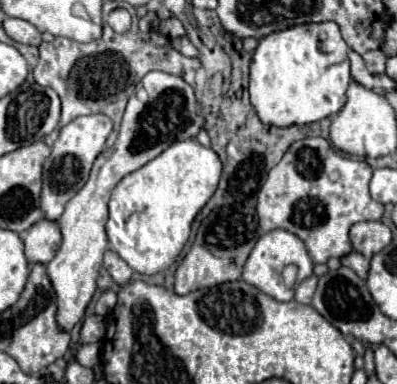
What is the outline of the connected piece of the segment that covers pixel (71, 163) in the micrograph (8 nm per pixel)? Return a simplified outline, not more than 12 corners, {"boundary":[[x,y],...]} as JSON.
{"boundary":[[107,115],[61,127],[43,163],[41,209],[57,221],[113,129]]}

